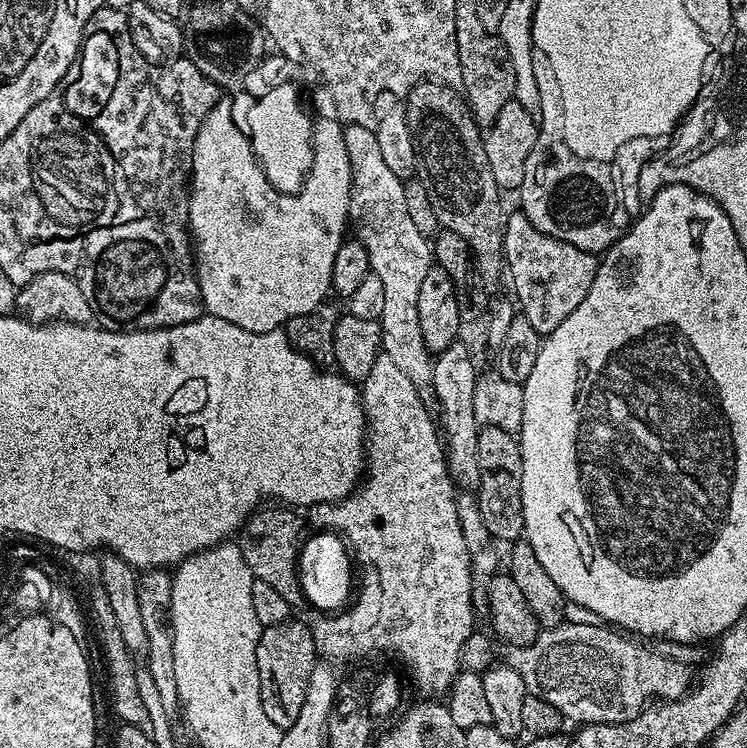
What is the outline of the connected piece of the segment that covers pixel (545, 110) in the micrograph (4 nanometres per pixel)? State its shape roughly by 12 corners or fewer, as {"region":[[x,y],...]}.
{"region":[[558,82],[519,211],[542,234],[603,254],[641,211],[639,167],[572,172]]}

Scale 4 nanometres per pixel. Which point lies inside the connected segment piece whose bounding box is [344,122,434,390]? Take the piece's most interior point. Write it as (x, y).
(399, 256)

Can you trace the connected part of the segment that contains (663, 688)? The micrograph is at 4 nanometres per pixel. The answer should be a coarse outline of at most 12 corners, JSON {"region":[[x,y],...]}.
{"region":[[562,623],[506,664],[580,726],[682,698],[689,665],[599,623]]}

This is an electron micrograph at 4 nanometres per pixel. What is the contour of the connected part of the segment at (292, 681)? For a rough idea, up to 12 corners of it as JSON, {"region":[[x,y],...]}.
{"region":[[261,627],[262,710],[294,726],[318,662],[311,627]]}

